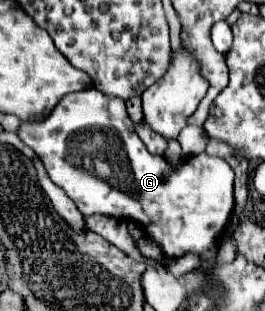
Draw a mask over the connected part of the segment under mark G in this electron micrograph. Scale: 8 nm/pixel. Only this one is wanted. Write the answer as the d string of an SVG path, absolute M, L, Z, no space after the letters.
M98 89L66 95L44 121L22 123L18 137L42 159L50 179L66 191L82 215L100 213L118 219L134 219L144 227L148 237L162 247L166 257L178 259L186 253L198 253L202 255L202 269L214 265L216 239L224 233L234 209L234 171L224 159L200 153L178 167L170 167L164 157L148 153L134 131L124 101Z

